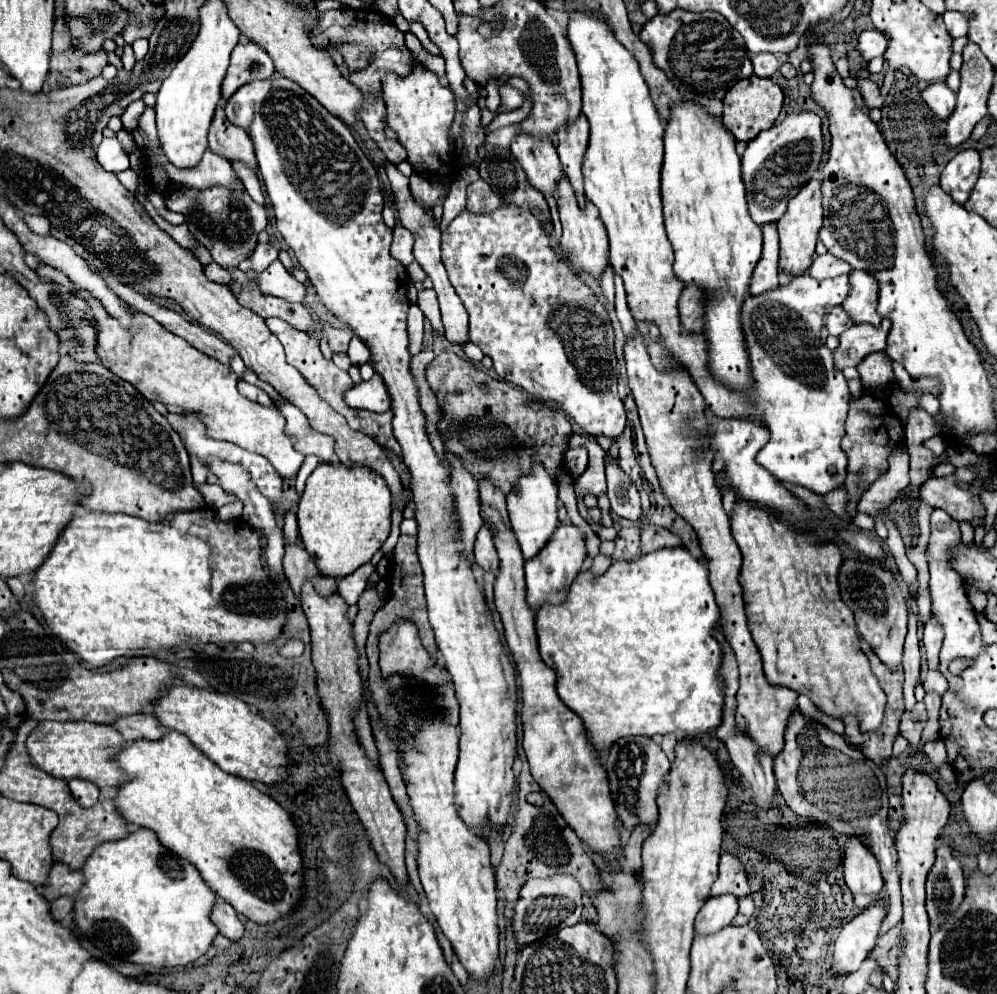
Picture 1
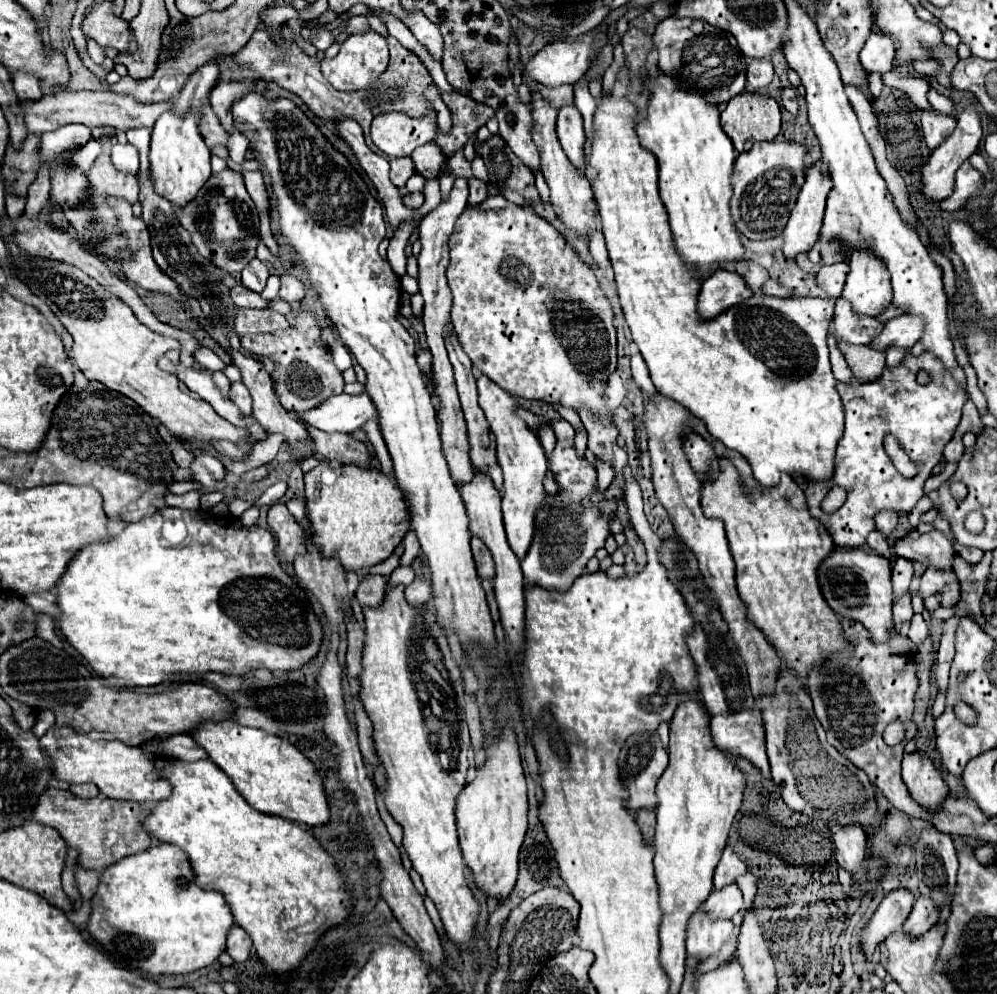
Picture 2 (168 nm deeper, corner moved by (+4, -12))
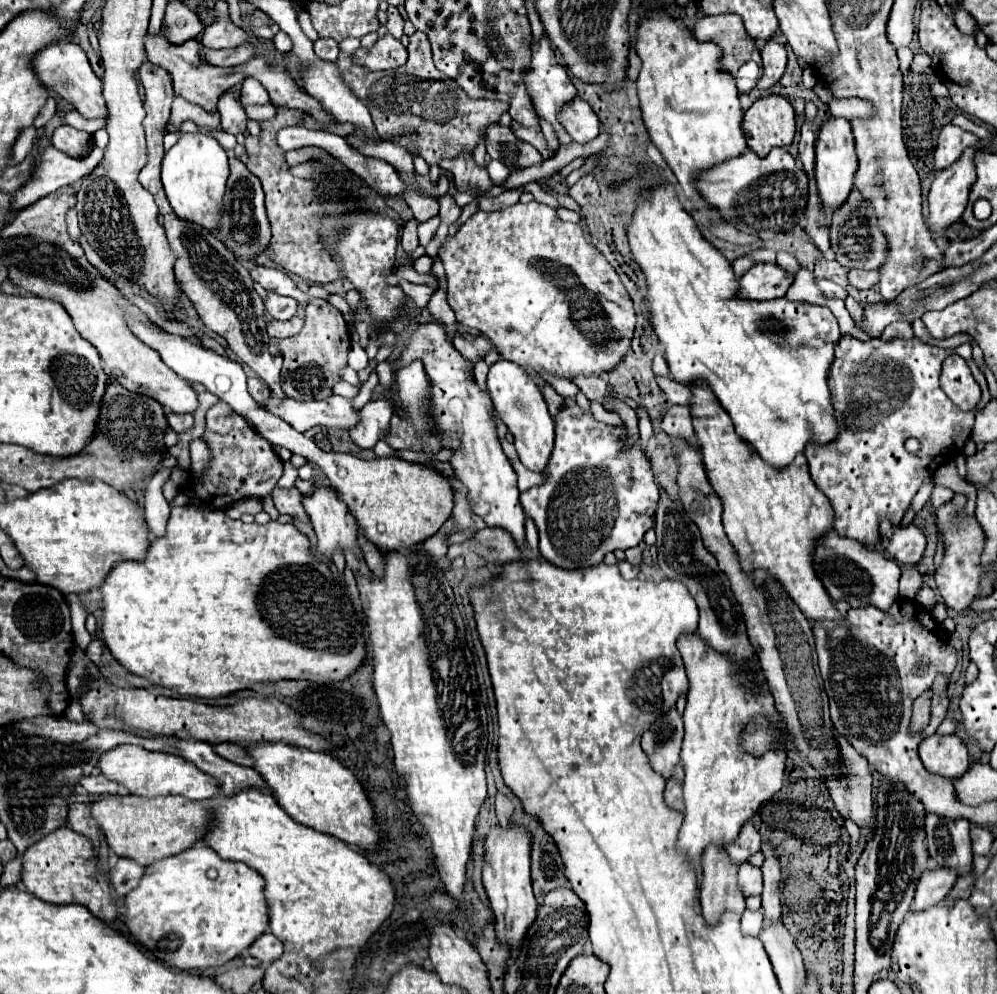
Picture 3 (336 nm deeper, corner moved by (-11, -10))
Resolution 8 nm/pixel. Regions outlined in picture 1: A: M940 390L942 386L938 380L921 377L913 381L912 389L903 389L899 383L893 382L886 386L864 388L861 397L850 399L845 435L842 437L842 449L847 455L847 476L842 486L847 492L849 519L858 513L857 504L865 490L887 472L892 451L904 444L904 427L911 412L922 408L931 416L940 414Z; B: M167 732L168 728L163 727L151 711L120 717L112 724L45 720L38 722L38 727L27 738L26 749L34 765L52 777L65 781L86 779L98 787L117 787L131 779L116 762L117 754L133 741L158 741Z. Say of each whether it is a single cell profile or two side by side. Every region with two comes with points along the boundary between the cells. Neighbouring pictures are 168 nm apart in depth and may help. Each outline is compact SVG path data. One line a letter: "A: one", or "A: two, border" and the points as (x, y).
A: two, border (937, 397), (929, 392), (922, 393), (918, 397), (919, 407)
B: two, border (112, 724), (120, 734), (128, 743)

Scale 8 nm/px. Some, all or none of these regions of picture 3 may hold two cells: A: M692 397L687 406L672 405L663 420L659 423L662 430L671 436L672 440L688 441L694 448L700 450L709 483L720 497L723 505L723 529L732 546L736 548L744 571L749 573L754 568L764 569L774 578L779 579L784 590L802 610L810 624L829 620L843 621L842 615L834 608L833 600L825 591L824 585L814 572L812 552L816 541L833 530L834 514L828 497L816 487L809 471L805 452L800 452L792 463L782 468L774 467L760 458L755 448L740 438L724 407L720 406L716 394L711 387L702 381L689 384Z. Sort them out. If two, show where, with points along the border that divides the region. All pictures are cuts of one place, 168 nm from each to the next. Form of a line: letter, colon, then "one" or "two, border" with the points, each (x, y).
A: two, border (687, 406), (692, 417), (691, 424), (698, 448)

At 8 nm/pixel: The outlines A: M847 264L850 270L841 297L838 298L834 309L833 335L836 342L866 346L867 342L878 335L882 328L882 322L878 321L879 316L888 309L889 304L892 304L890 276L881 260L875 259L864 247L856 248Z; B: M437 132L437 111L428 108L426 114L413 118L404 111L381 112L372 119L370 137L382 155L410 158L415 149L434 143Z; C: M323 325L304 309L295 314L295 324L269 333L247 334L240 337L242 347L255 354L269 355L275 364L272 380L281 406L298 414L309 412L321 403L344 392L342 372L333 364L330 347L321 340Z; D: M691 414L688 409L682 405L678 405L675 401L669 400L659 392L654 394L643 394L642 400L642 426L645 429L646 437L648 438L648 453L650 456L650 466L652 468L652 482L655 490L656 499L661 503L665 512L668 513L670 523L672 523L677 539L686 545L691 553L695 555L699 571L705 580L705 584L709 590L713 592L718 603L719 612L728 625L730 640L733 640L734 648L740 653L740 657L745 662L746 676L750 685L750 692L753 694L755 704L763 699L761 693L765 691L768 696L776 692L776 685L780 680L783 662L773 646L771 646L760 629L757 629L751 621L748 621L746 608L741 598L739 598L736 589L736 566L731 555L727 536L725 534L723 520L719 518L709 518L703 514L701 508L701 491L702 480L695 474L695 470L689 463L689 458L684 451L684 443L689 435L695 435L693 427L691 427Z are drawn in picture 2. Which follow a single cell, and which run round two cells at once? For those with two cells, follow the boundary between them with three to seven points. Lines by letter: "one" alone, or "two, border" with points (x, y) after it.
A: two, border (841, 297), (859, 315), (877, 318)
B: one
C: one
D: one

